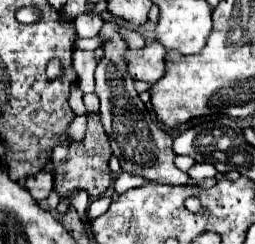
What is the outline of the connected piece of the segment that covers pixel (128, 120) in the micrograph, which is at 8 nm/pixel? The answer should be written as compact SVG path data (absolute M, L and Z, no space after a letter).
M104 22L100 32L102 38L110 38L104 42L104 58L96 68L96 96L100 98L100 120L110 138L112 152L118 156L122 170L130 174L138 174L148 182L162 182L162 184L188 184L190 176L174 166L174 152L172 152L172 136L162 130L162 126L152 120L152 112L146 110L144 102L138 98L134 90L134 80L128 76L124 52L128 50L126 42L118 34L118 22Z

